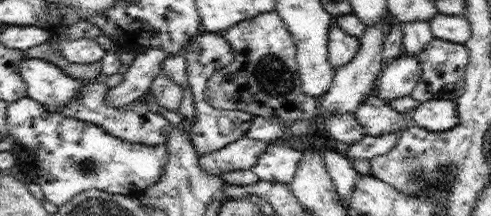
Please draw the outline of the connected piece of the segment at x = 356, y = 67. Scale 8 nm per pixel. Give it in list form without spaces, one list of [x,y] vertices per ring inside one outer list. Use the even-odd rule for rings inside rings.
[[[375,23],[366,27],[365,32],[360,36],[361,48],[356,52],[353,59],[347,64],[339,67],[335,71],[333,82],[325,95],[321,96],[318,108],[323,116],[329,117],[335,113],[354,113],[360,104],[369,96],[374,88],[375,80],[379,80],[381,70],[383,70],[382,48],[383,32],[385,23]]]

